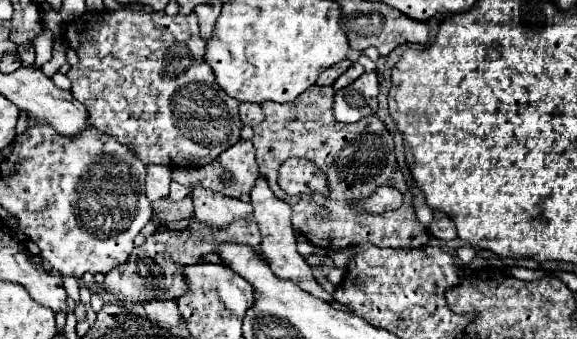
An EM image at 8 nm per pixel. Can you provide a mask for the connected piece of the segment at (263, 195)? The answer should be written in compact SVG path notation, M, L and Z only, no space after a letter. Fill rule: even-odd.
M261 176L257 178L257 182L255 182L253 190L251 190L251 206L253 206L253 214L255 214L255 220L257 220L257 226L261 230L261 254L265 256L271 272L277 278L291 280L301 290L305 290L305 292L321 298L321 300L331 302L333 296L327 294L321 288L321 284L313 278L309 264L305 262L305 258L295 248L295 234L293 234L293 228L291 228L291 208L289 208L289 204L273 194L273 190L267 184L267 178L261 178Z

